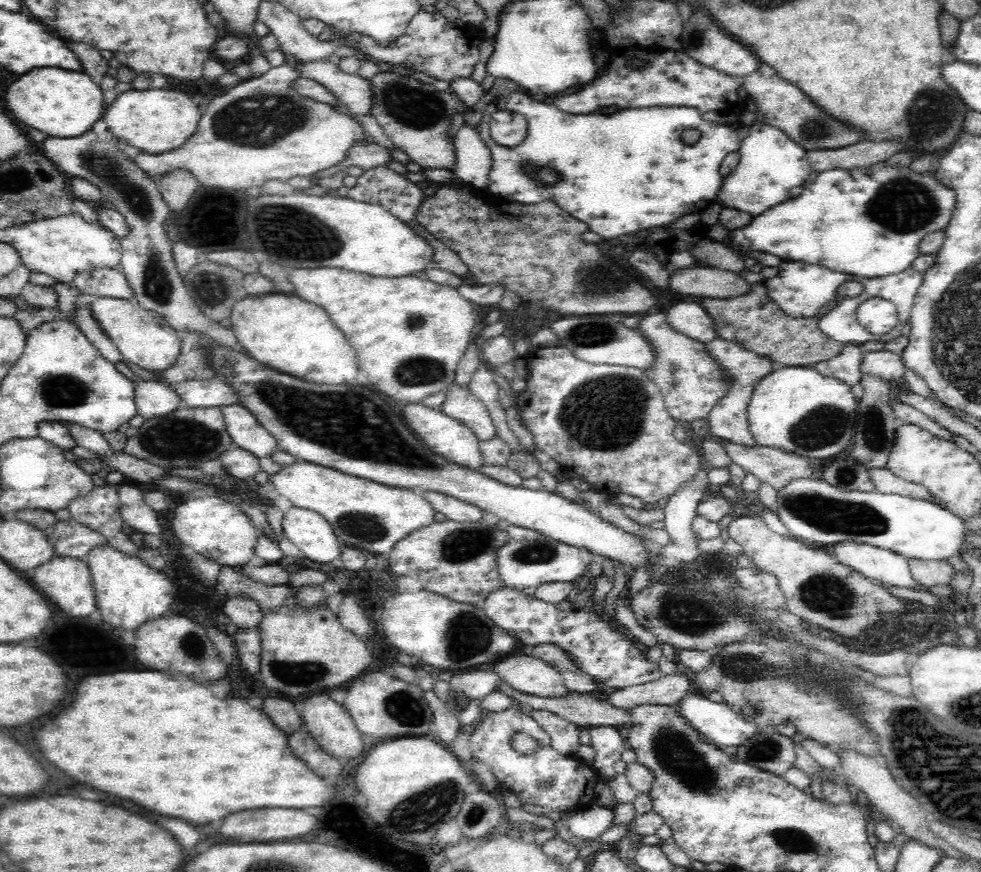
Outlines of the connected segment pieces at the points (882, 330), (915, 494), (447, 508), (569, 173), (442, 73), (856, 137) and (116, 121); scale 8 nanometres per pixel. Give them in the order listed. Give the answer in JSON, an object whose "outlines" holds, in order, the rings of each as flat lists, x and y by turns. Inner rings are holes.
{"outlines":[[[880,297,865,300,855,313,857,322,876,337,890,333,899,322,895,305]],[[870,469,869,472,870,479,874,483,874,490,882,494,899,494,934,503,934,495,921,484,908,482,886,469]],[[427,491,421,492,427,501,432,505,435,512,444,514,446,519,462,521,482,521,482,513,477,506,468,504,460,499,442,494,440,492]],[[516,91,510,94,496,96,493,100,488,102,486,109,481,118,481,122,478,126,478,135,481,136,484,144,488,145,490,154,492,155,492,166,488,174,488,186,490,193,496,198,510,200,514,203,521,203,526,205,539,204,544,200,552,200,557,206,565,210,585,224,589,225,589,232,596,233,602,238,617,238,621,235,627,235,632,232,635,234,639,231,645,231,647,228,656,228,656,226,670,225,670,222,674,222,676,218,681,218,686,214,702,213,704,208,713,203,717,194,720,191,722,184,722,176,718,172,720,170,720,164,722,160,726,158,729,152,736,152,741,144,741,139,736,135,736,127,726,126,725,124,713,124,713,122,706,122,702,115,698,112,697,108,688,107,652,107,652,108,640,108,640,110,622,110,622,112,616,112,616,114,610,114,610,116,604,116,604,114,568,114,559,108,556,108,553,104,546,104,543,102,536,102,529,97,529,93,525,91],[499,110,507,110,510,112,522,113,528,123,528,132,525,139,520,145,509,149,502,145,495,144,494,139,490,137,489,133,489,121,492,114],[686,130,700,130,700,138,696,143,687,144,682,141,682,132]],[[418,9,410,19,403,36,400,36,386,50,380,48,369,36,360,34,334,34,332,42,348,40,354,50,358,50,360,60,376,60,386,62,394,68,422,72,426,76,432,76,436,80,452,82,456,78,471,78,472,70,480,67,480,44,486,39,486,34,475,30,472,25,461,20,447,20,440,12,428,13,424,9]],[[760,62,754,72,743,78,739,92,743,98,751,98,756,102,757,113,762,114,766,124,784,131,796,144,800,144,803,150,836,150,860,143,860,140,866,138,862,130,848,128,846,124,822,112,798,86,778,77,774,67,764,62]],[[162,89,122,92,104,114,104,122,114,136,152,155,162,155,182,146,196,132,200,120,201,114,186,92]]]}

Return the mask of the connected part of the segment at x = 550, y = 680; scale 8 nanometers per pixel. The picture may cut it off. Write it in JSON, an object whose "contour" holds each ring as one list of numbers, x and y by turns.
{"contour":[[529,652,514,655,493,664,493,672,519,692,545,698,567,696,563,676]]}

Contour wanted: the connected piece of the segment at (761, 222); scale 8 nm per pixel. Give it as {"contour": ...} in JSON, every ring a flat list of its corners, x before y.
{"contour":[[878,161,867,167,826,169,824,172,818,173,816,180,814,180,810,186,806,186,798,198,794,198,794,200,787,199,785,202,773,207,770,211,763,212,761,216,754,217,751,224,744,226,744,229,740,228,739,230,732,231,731,238,729,238,728,242,724,242,724,244,744,260,750,258,750,256,745,253,740,254,740,252,760,251,780,257,781,261,820,265,833,272,846,273,847,275,860,275,864,278,882,278,882,276,902,273,908,268,911,268,911,265,921,256,918,242,920,242,924,236,932,232,937,232,938,230,945,230,949,226,951,217,953,216,955,201,956,193,954,193,954,190,947,188,946,184,940,183,937,176,934,176,932,172,928,172,928,174,918,174,918,172,912,172,910,168,890,168,888,164,884,164,884,161]]}

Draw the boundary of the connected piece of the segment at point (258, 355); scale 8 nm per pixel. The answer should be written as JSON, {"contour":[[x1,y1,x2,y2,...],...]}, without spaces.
{"contour":[[276,292,248,295,233,306,230,320,230,329,239,345,246,354,266,367,318,384,348,384,356,378,356,370,359,370,356,354,344,340,344,334,334,326,324,308,296,294]]}

